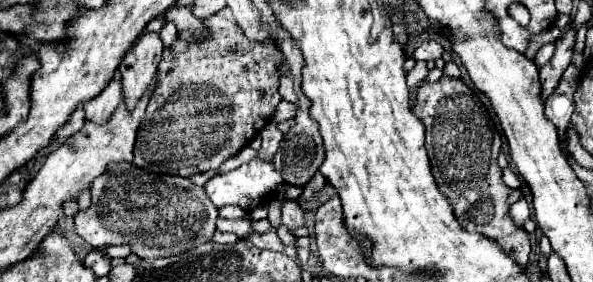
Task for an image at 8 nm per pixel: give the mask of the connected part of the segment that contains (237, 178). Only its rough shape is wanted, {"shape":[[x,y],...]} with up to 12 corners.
{"shape":[[251,159],[203,189],[215,207],[251,211],[283,179]]}

